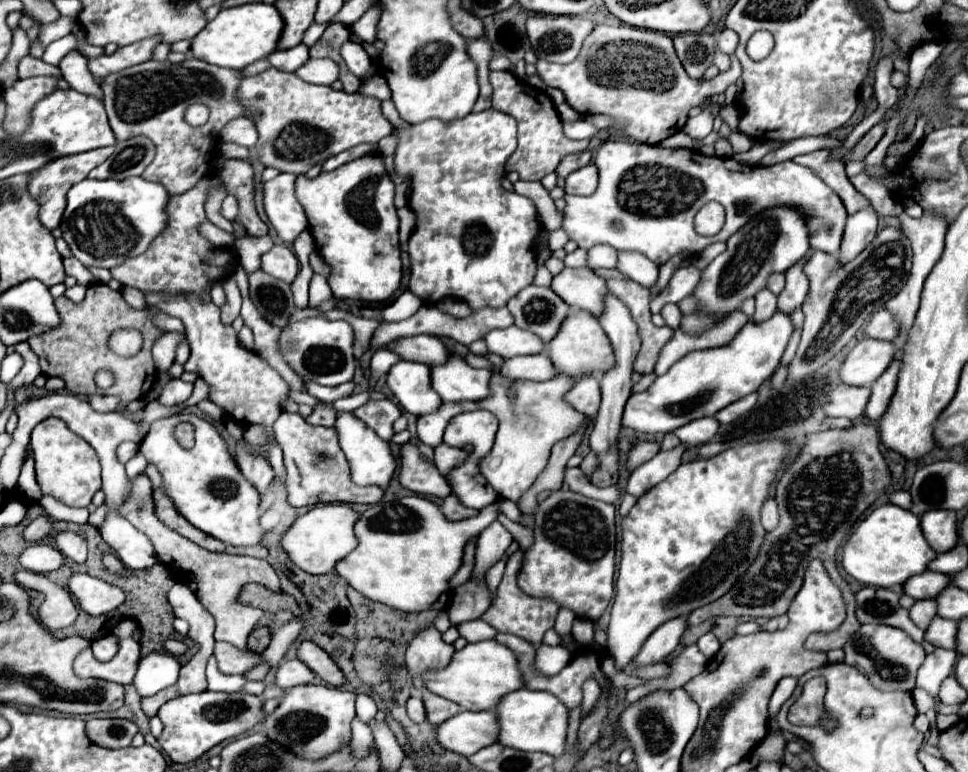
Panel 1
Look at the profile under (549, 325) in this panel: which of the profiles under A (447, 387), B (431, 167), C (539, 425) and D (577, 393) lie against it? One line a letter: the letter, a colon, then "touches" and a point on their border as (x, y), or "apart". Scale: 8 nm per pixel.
A: apart
B: touches (517, 293)
C: apart
D: apart

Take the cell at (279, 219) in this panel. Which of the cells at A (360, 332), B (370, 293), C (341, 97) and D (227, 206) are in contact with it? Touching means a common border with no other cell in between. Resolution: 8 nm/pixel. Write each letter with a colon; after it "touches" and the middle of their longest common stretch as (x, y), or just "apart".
A: apart
B: touches (300, 205)
C: touches (288, 172)
D: apart

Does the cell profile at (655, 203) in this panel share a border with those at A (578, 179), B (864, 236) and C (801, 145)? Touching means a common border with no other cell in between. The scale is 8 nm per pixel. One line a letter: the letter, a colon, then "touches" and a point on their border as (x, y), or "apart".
A: touches (597, 183)
B: touches (842, 236)
C: touches (775, 163)

